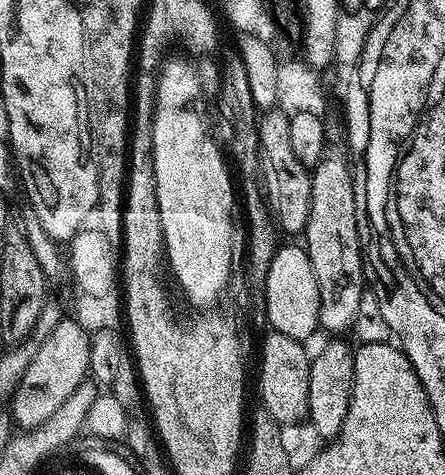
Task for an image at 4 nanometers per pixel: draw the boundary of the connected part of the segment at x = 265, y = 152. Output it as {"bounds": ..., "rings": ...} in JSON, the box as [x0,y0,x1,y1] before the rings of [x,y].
{"bounds":[258,114,312,235],"rings":[[[289,114],[268,115],[267,120],[262,119],[258,128],[261,141],[261,157],[263,159],[263,182],[267,187],[267,206],[276,229],[282,235],[304,235],[305,225],[311,212],[312,173],[310,167],[304,166],[295,156],[291,148],[291,128],[289,127]]]}

